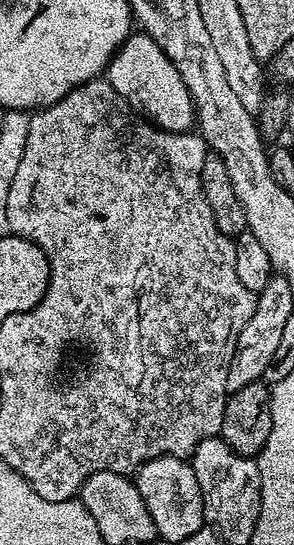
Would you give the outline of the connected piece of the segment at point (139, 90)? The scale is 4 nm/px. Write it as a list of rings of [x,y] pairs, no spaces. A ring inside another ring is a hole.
[[[129,34],[127,41],[116,50],[106,68],[106,78],[120,96],[141,116],[155,122],[163,131],[193,130],[197,122],[192,94],[170,57],[148,35]]]

